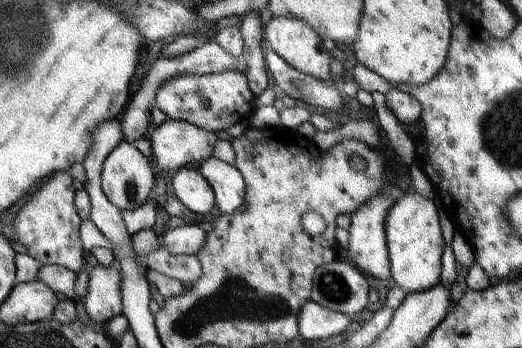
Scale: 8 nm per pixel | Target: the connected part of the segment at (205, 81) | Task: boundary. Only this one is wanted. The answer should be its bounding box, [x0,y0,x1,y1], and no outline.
[155,70,255,132]

